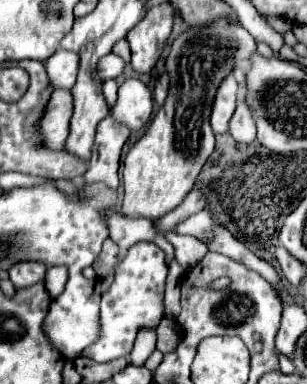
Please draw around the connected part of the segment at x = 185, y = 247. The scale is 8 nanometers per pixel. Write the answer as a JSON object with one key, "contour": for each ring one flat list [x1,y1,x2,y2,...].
{"contour":[[168,231,164,235,174,245,174,249,176,249,176,261,184,269,192,269,192,265,196,265,198,261,202,261,202,257,208,253,208,247,196,243,194,237,184,237,184,235,178,235,178,233,172,233,172,231]]}

